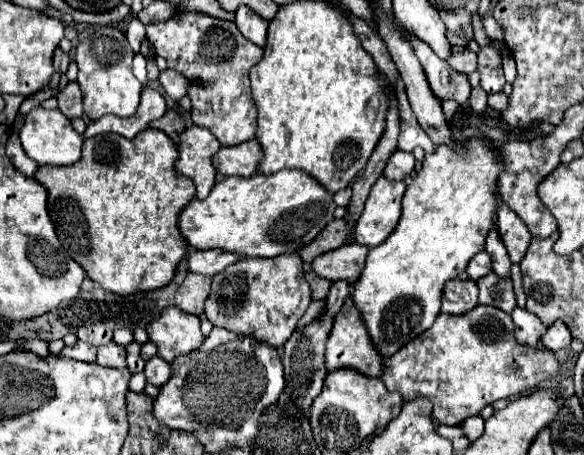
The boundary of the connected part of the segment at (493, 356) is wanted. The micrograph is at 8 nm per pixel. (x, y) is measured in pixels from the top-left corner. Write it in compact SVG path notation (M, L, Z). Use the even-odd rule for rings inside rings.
M477 306L463 316L439 314L435 324L421 336L405 344L399 352L385 360L381 370L381 380L389 392L399 392L403 400L413 400L415 396L425 396L433 404L433 418L437 424L457 426L465 418L479 414L487 404L499 398L521 396L541 382L559 374L559 360L547 348L529 348L519 344L513 336L513 320L507 312L493 306Z

